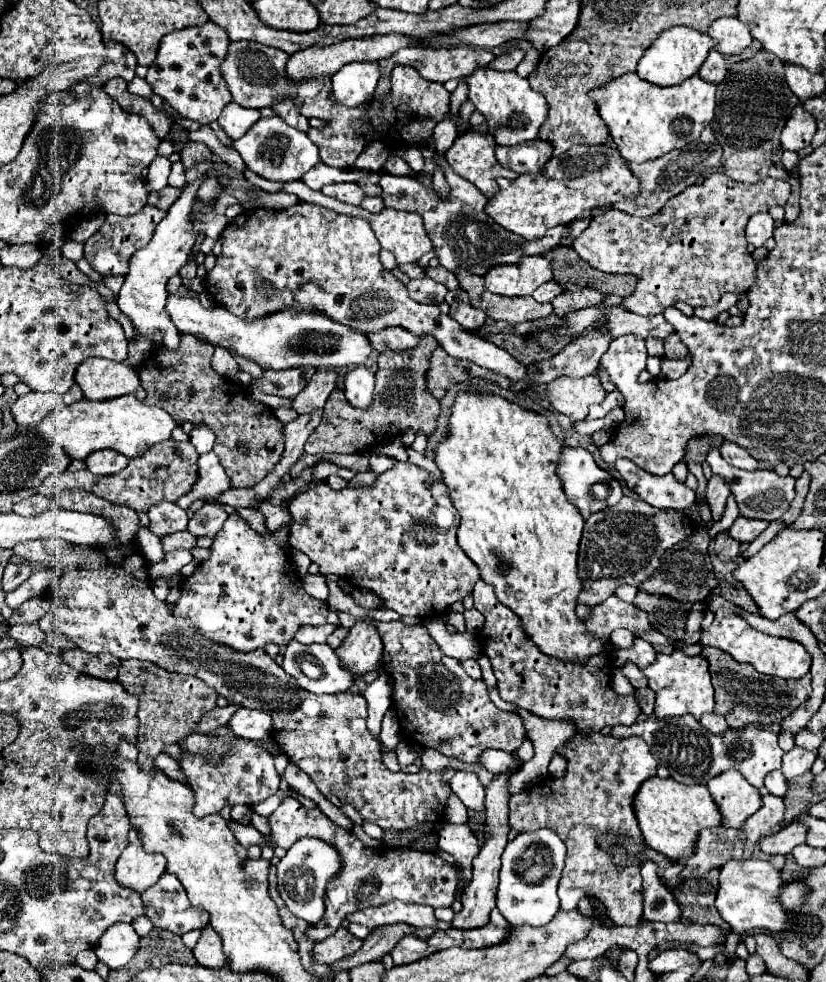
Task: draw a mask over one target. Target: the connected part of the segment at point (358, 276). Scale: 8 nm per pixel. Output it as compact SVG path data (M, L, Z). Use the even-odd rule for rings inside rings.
M299 202L287 210L267 210L267 208L245 210L231 224L227 224L221 242L223 250L217 256L215 268L207 272L203 288L213 296L213 300L219 306L233 312L235 316L257 320L261 316L269 316L269 312L279 312L289 308L297 312L315 310L365 336L369 332L379 332L381 328L401 326L415 336L431 334L439 342L439 346L447 350L449 356L471 360L483 368L507 376L511 382L525 380L527 368L519 364L513 356L509 356L507 350L495 346L489 340L481 340L471 332L465 332L449 314L441 314L435 304L419 304L409 298L405 284L399 282L389 270L381 266L379 262L381 246L371 230L369 220L365 218L337 214L333 210L309 202Z

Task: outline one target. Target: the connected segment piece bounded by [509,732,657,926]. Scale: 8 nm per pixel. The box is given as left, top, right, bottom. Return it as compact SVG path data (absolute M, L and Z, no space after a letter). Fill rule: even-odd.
M595 732L589 736L576 734L560 746L557 753L575 755L575 770L573 772L567 770L567 774L563 778L555 778L555 780L547 778L545 782L539 782L537 786L533 786L529 790L523 790L521 794L511 796L511 800L509 800L509 828L515 830L517 834L535 832L539 828L549 828L549 830L557 832L561 836L561 840L565 842L567 860L565 860L565 868L563 868L563 874L559 880L559 900L561 900L563 910L573 910L585 894L591 894L593 898L601 900L601 904L611 912L613 924L637 926L637 922L643 916L643 886L641 886L641 874L639 874L635 856L643 848L643 836L641 836L641 830L637 826L637 818L633 812L633 798L635 798L635 792L641 786L641 782L655 776L657 760L651 756L649 746L637 736L619 740L613 736L603 736L601 732ZM603 832L613 832L623 838L627 836L625 846L627 846L627 852L635 858L633 866L629 866L625 870L617 870L611 862L611 856L597 848L595 836L599 836Z

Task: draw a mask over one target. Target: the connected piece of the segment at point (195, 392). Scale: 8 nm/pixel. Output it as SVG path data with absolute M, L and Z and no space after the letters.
M181 336L177 350L163 348L153 354L139 372L141 386L147 390L145 404L165 408L177 424L193 422L205 424L217 434L215 454L225 468L231 488L251 488L263 480L281 460L283 452L283 424L273 416L273 410L261 402L249 400L249 390L241 384L225 380L211 368L213 346L197 344L193 336Z

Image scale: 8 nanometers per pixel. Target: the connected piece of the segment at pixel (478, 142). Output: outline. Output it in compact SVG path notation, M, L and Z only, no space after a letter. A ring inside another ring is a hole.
M467 130L465 134L457 136L453 146L445 152L445 158L459 176L475 184L487 198L491 198L497 192L495 180L499 176L509 180L517 178L517 174L497 164L495 148L497 144L489 130Z

